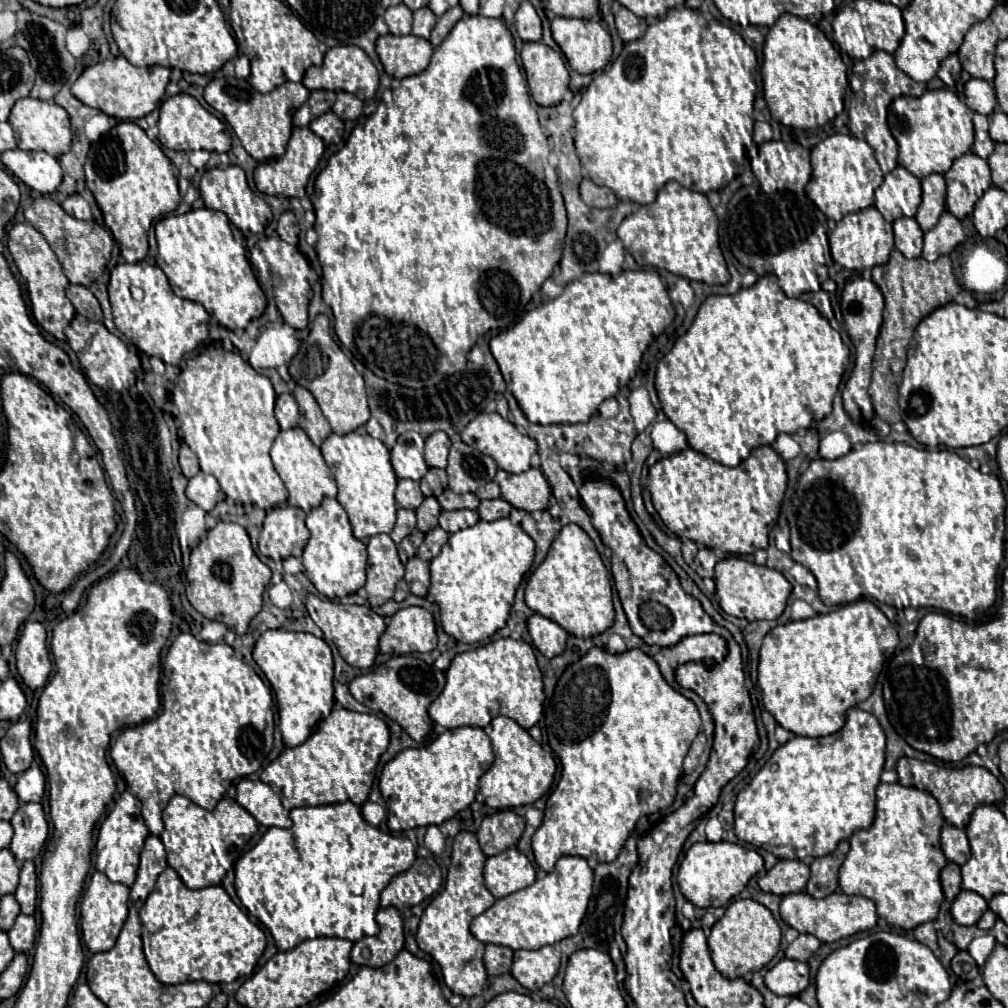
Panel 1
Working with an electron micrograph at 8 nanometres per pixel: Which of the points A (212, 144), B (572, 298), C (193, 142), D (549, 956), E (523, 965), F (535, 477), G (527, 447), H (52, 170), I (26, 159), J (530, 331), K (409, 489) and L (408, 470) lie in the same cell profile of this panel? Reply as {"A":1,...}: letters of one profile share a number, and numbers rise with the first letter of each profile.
{"A":1,"B":2,"C":1,"D":3,"E":3,"F":4,"G":5,"H":6,"I":6,"J":2,"K":7,"L":8}

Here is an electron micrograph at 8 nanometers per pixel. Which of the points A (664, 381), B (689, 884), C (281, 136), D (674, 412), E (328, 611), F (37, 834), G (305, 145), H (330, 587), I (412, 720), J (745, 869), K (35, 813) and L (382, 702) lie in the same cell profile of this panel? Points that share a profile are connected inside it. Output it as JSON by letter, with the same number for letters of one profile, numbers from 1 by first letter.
{"A":1,"B":2,"C":3,"D":1,"E":4,"F":5,"G":6,"H":7,"I":8,"J":2,"K":5,"L":8}

